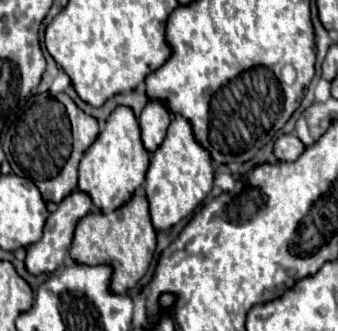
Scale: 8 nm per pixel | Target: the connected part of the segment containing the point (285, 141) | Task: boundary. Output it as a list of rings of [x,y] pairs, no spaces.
[[[284,134],[278,138],[278,142],[274,146],[274,156],[282,162],[294,162],[300,158],[300,154],[304,150],[306,150],[304,144],[294,134]]]

